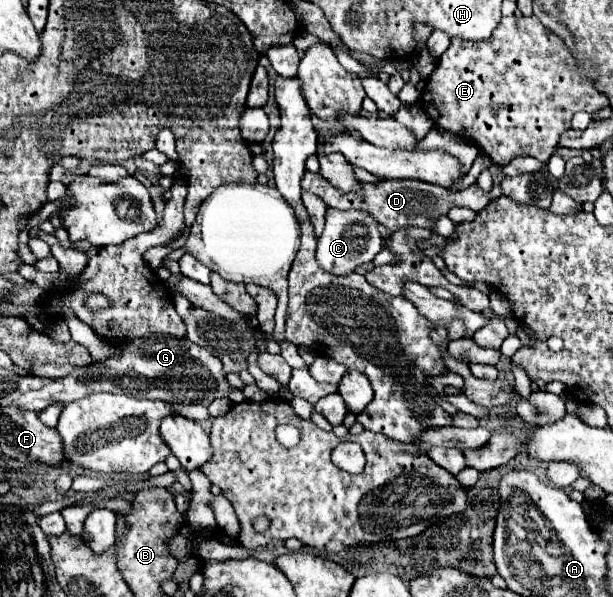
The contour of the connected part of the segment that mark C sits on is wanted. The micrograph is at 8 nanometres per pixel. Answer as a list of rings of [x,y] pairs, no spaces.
[[[328,207],[328,211],[326,211],[326,227],[324,227],[322,235],[318,237],[318,249],[316,249],[318,263],[326,271],[336,273],[336,275],[338,273],[340,275],[352,273],[356,265],[372,261],[374,255],[382,251],[384,239],[380,235],[378,227],[380,227],[380,223],[368,211],[360,211],[360,209],[340,211],[340,209]]]

